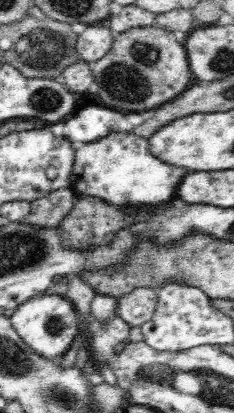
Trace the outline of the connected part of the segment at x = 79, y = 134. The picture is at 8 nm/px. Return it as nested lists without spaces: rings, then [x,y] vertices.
[[[85,107],[64,120],[64,136],[76,146],[91,143],[111,132],[131,132],[147,115],[150,112],[121,113],[105,107]]]

